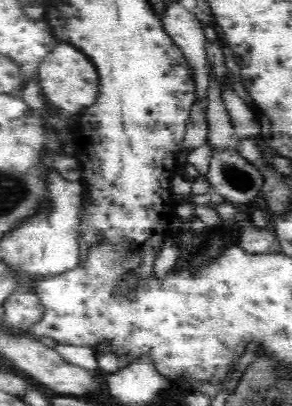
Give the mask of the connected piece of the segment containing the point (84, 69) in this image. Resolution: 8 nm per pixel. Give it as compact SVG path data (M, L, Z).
M58 43L48 56L43 57L37 72L37 79L45 101L58 107L59 111L68 115L79 117L86 108L96 103L99 95L99 81L96 68L79 49L70 44Z

